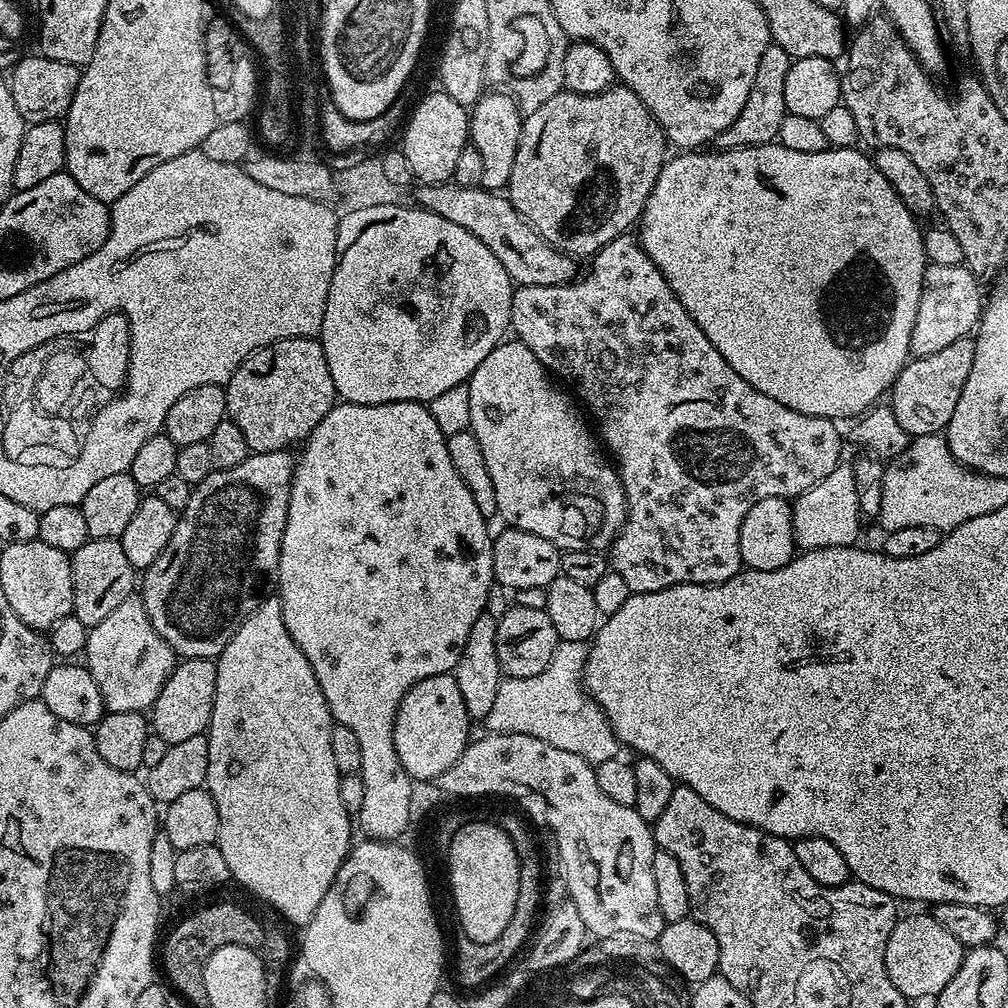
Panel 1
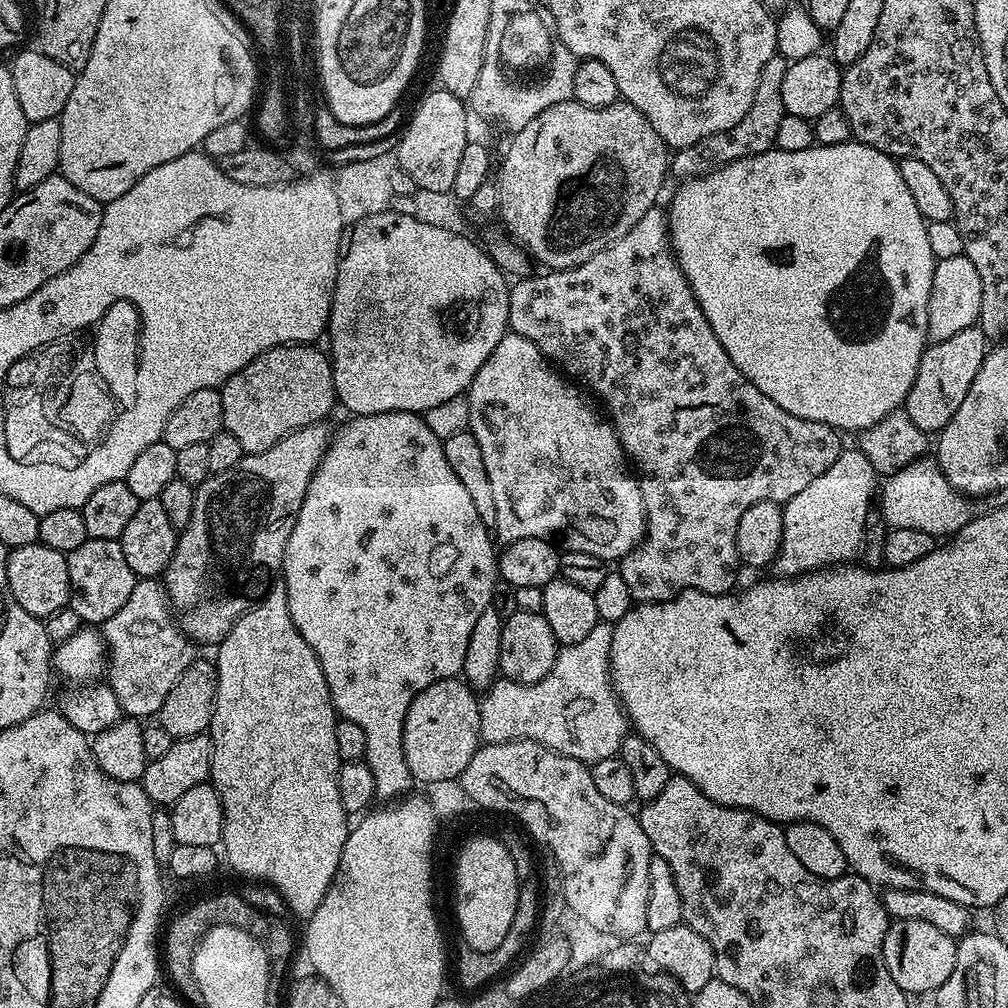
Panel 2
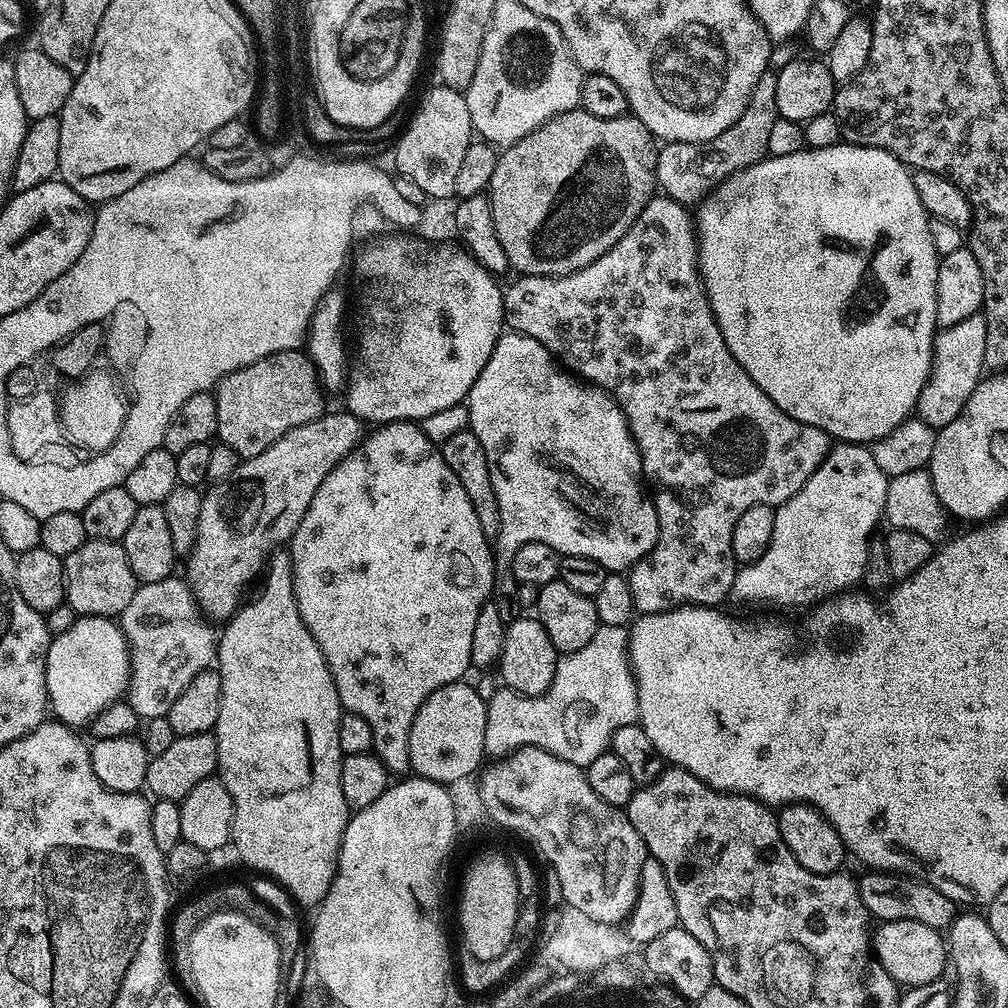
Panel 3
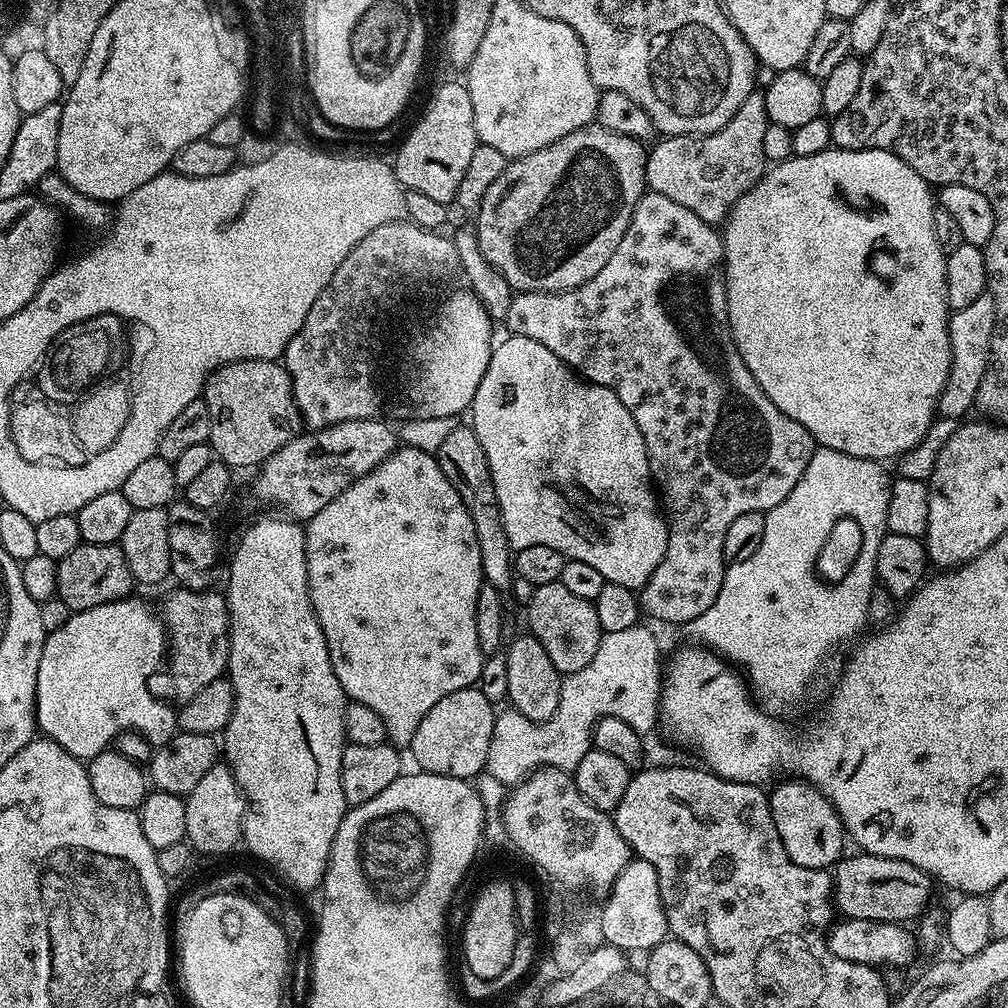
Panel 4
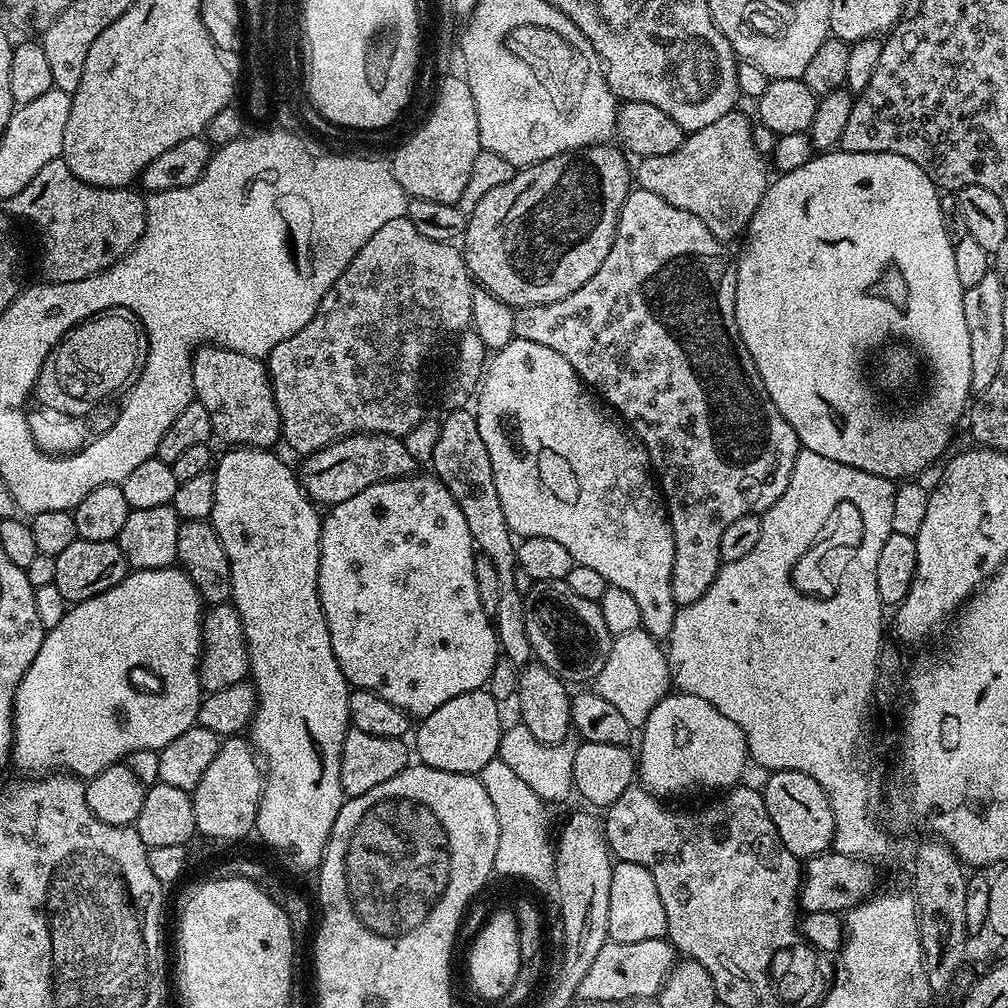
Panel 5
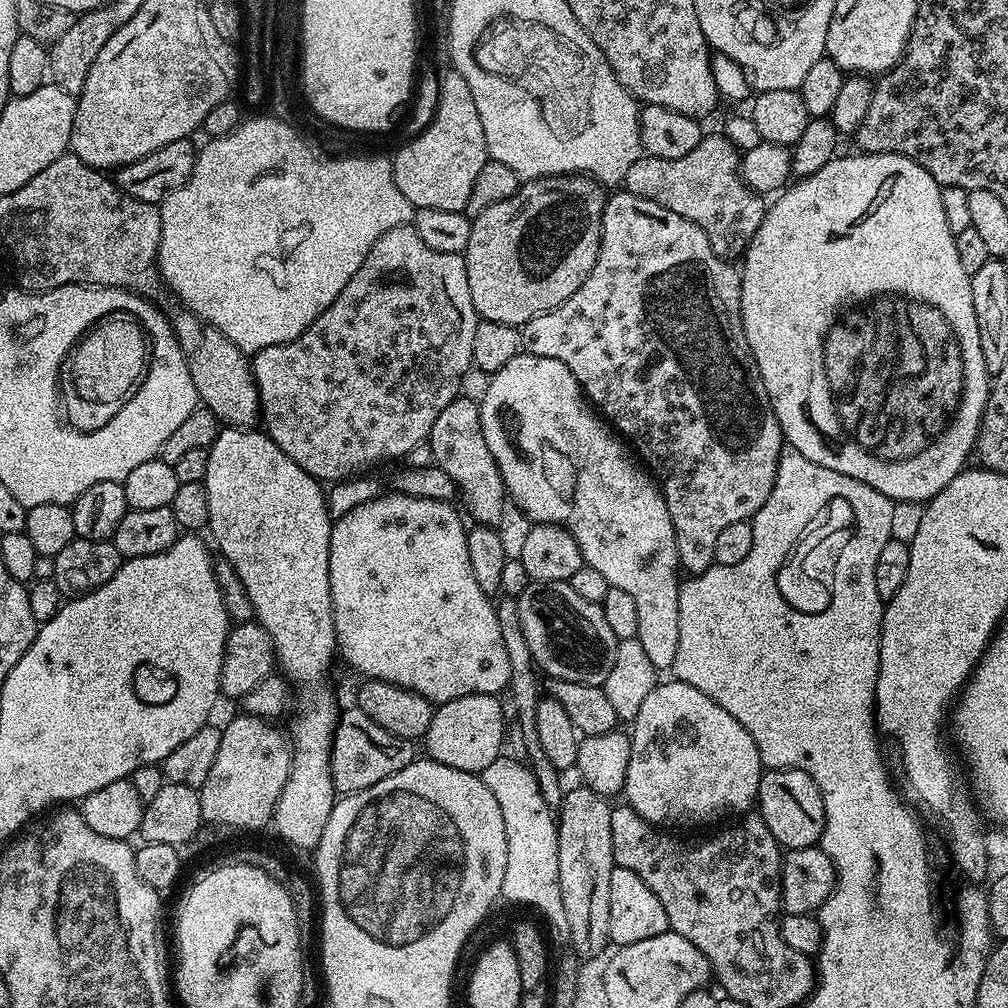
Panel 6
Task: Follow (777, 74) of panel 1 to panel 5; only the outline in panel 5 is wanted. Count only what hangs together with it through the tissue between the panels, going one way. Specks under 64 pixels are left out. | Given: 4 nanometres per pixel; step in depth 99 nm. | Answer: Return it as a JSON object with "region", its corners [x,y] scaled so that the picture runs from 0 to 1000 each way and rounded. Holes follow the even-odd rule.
{"region":[[[734,109],[722,111],[712,121],[682,132],[669,153],[636,158],[629,167],[630,182],[653,192],[653,196],[661,196],[665,204],[688,212],[715,240],[737,235],[764,182],[759,156],[746,140],[747,126],[747,120],[742,120]]]}

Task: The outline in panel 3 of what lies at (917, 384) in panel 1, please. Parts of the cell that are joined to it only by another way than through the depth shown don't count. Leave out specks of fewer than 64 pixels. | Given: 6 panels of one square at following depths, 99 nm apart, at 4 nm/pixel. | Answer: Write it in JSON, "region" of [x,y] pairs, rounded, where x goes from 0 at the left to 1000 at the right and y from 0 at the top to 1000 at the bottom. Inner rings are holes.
{"region":[[[975,309],[968,310],[962,315],[954,315],[954,319],[949,319],[946,323],[933,325],[925,341],[925,366],[919,383],[915,383],[908,412],[928,427],[946,419],[946,415],[954,411],[954,403],[962,399],[962,391],[966,391],[977,372],[977,355],[978,314]]]}

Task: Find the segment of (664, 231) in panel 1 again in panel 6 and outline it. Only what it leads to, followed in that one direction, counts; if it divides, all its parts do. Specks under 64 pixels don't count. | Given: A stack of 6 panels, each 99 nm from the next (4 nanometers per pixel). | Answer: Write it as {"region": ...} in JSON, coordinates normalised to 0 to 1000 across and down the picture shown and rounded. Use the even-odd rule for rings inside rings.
{"region":[[[863,151],[848,154],[830,154],[823,161],[819,161],[819,165],[815,165],[815,169],[791,178],[785,185],[779,186],[767,197],[771,198],[767,202],[761,203],[756,216],[756,224],[752,224],[748,236],[742,241],[742,246],[736,255],[736,261],[738,261],[738,266],[736,265],[734,270],[736,327],[740,331],[740,339],[750,357],[754,374],[760,383],[760,391],[764,395],[764,403],[772,415],[774,429],[778,432],[781,443],[792,446],[792,450],[804,454],[804,458],[812,458],[812,462],[819,462],[819,466],[831,466],[831,470],[839,470],[839,474],[851,474],[851,478],[859,478],[859,482],[867,482],[867,486],[871,486],[871,490],[879,490],[879,494],[883,494],[887,498],[898,496],[917,500],[927,495],[951,468],[956,467],[961,459],[960,451],[963,453],[968,443],[970,427],[976,414],[976,404],[980,401],[982,371],[978,367],[978,355],[974,355],[974,339],[970,339],[970,315],[966,315],[966,292],[962,292],[964,276],[958,272],[958,268],[954,268],[954,259],[950,257],[948,234],[942,228],[942,224],[938,224],[938,212],[935,208],[935,192],[933,191],[935,185],[927,177],[923,177],[923,173],[918,167],[911,165],[911,161],[886,151]]]}

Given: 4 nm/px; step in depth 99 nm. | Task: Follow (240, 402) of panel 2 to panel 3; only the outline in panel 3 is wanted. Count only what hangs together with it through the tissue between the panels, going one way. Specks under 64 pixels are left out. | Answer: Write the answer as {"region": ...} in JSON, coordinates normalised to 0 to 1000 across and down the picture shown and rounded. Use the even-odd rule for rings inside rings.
{"region":[[[301,348],[268,351],[240,367],[222,373],[212,386],[216,405],[214,433],[217,439],[232,446],[238,456],[247,456],[272,442],[280,431],[313,417],[322,408],[313,366]]]}

